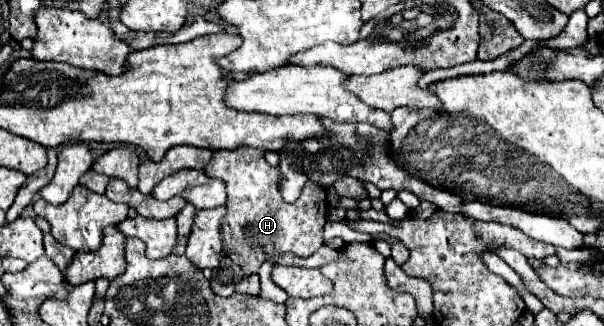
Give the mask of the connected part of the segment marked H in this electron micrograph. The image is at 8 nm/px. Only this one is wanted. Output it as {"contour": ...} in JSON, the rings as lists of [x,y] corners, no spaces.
{"contour":[[[253,147],[215,151],[205,173],[225,181],[227,213],[221,221],[223,251],[243,269],[243,277],[257,273],[261,263],[267,261],[267,255],[293,253],[297,257],[309,257],[323,245],[323,225],[327,221],[325,187],[305,183],[301,197],[295,203],[285,203],[277,189],[279,169],[263,159],[261,149]]]}

